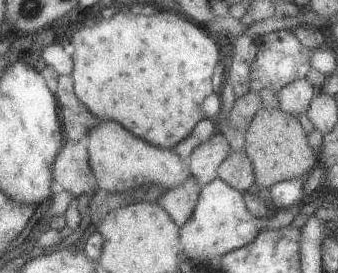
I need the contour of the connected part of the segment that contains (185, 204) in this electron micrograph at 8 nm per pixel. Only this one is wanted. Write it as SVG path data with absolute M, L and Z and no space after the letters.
M190 175L179 186L164 191L155 201L180 227L188 221L192 210L195 209L199 189L200 186L195 177Z

